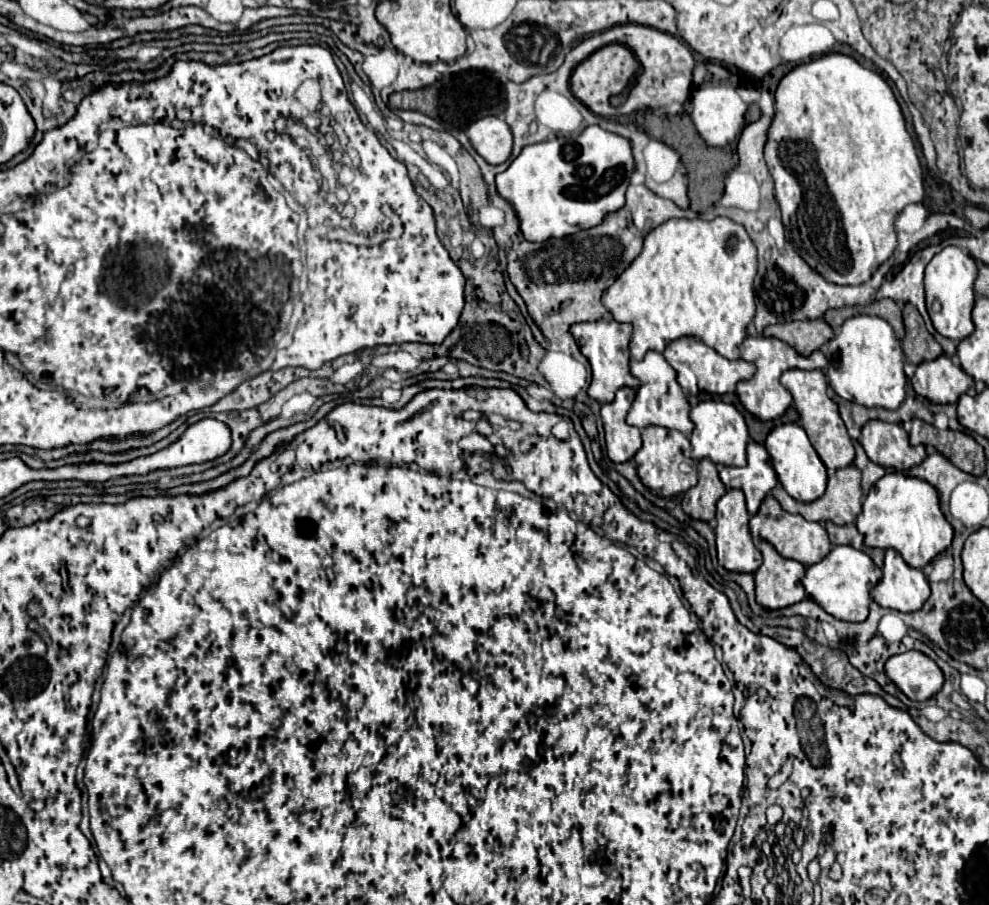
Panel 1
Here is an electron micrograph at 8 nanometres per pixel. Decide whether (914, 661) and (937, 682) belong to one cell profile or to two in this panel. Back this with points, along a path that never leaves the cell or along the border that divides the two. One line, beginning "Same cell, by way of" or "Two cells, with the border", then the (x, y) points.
Same cell, by way of (918, 679)

